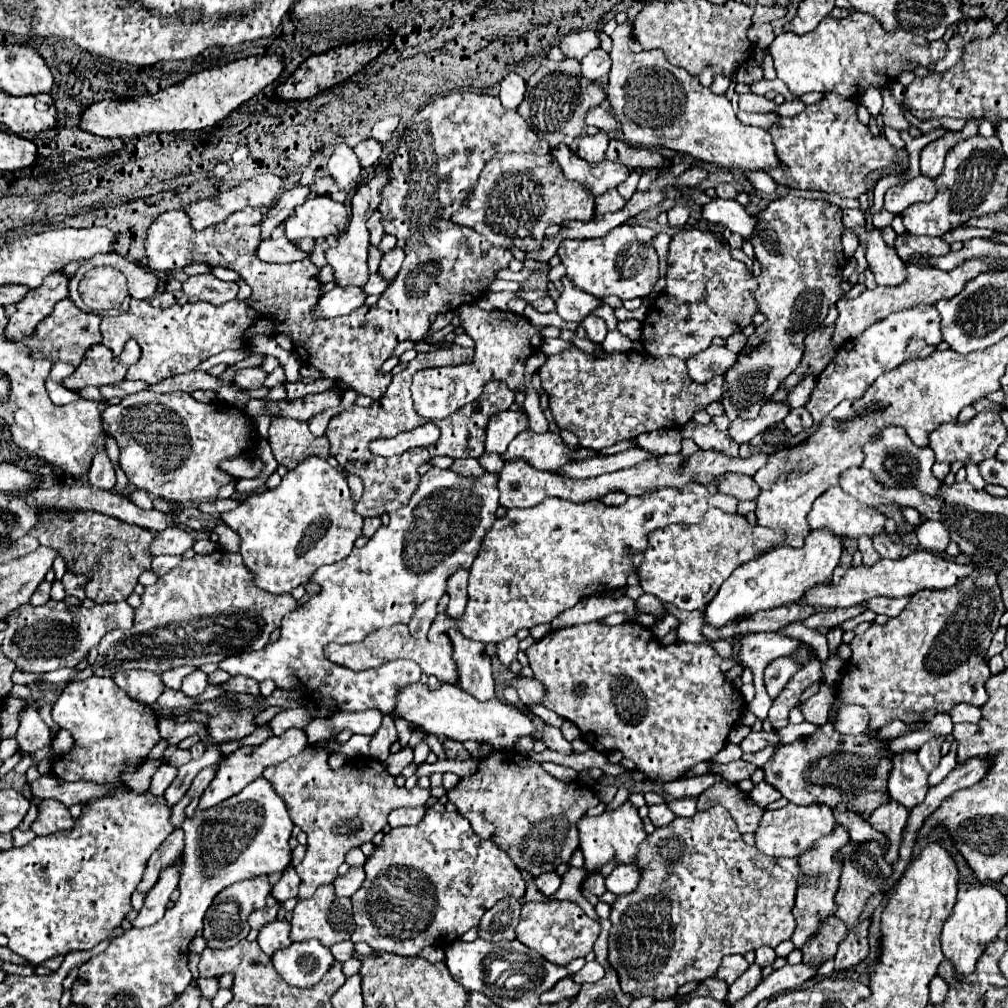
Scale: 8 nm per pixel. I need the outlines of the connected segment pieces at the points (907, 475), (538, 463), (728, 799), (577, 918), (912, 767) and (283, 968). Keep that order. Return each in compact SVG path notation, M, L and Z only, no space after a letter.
M886 427L878 441L864 445L864 453L866 453L864 467L884 487L918 487L930 495L938 493L940 481L930 471L932 463L934 463L932 449L930 447L914 447L914 443L910 443L910 437L906 435L906 431L902 431L902 427Z
M530 429L522 431L514 441L510 443L508 451L502 455L504 461L522 457L526 459L532 467L546 469L546 471L558 471L566 463L572 463L572 449L562 441L560 435L546 431L546 433L534 433Z
M726 779L714 783L714 787L710 787L698 797L698 811L708 811L714 805L726 807L736 819L736 825L742 833L756 831L764 815L764 809L758 807L748 793L742 791L736 783L730 783Z
M532 901L524 903L520 913L520 923L516 927L516 937L536 949L554 965L568 965L576 957L586 957L592 951L596 937L600 935L600 923L590 919L576 903L572 901Z
M896 753L892 759L892 771L888 781L888 791L894 801L904 805L908 811L914 809L928 791L928 775L920 767L916 753Z
M316 939L292 943L272 955L274 969L292 987L314 987L330 969L334 957Z

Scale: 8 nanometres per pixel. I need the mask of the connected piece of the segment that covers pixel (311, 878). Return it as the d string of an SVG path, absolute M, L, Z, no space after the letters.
M306 747L300 755L290 757L274 767L266 767L264 777L274 785L284 799L292 821L308 835L306 857L294 869L300 875L298 899L308 899L320 885L328 885L338 877L338 867L350 849L360 847L388 825L390 811L406 805L424 807L430 791L422 787L406 789L394 783L386 767L372 757L354 757L338 771L328 767L326 751L312 751Z

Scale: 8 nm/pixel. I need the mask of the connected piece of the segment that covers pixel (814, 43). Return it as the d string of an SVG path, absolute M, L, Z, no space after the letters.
M858 11L844 19L826 17L814 31L806 35L780 33L770 45L778 79L782 79L796 97L802 97L810 91L834 91L846 99L858 99L868 87L876 87L884 99L884 125L898 131L908 129L910 125L904 119L900 101L896 101L890 93L890 85L894 85L902 73L938 63L946 51L948 45L942 39L930 43L922 37L912 35L910 31L888 33L874 17Z

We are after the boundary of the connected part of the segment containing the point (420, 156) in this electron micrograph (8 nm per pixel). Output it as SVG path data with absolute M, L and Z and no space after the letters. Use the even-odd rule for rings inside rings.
M472 91L450 93L434 99L430 105L426 105L406 123L406 129L400 139L400 147L396 149L394 161L390 163L390 181L386 183L386 187L382 187L382 203L378 205L378 211L382 213L384 231L404 239L406 259L396 279L388 285L388 289L382 293L378 303L372 307L362 305L356 311L352 311L348 317L314 319L312 315L308 315L308 301L318 301L320 297L318 269L310 263L310 259L294 261L290 265L270 265L258 259L258 255L254 255L254 247L258 247L260 243L260 221L262 221L260 211L246 207L226 217L222 223L216 223L214 227L206 227L206 231L194 231L194 227L190 227L190 219L186 219L182 211L166 211L148 229L148 237L146 237L148 267L156 271L184 269L190 263L208 263L208 265L212 263L212 265L228 267L234 269L252 287L252 297L244 303L232 301L220 307L198 301L192 305L172 305L166 309L152 307L150 303L144 301L132 301L126 313L118 317L102 319L102 327L100 327L104 337L102 345L117 354L126 345L128 339L138 341L138 345L142 347L142 357L136 365L130 367L126 379L160 383L162 379L194 371L202 361L206 361L212 355L218 355L228 349L246 347L248 339L254 333L264 333L264 335L286 333L292 337L294 351L298 353L302 363L320 369L326 377L342 379L344 383L354 387L359 395L378 400L384 395L393 378L391 372L381 374L380 365L392 355L394 347L402 341L424 339L424 335L430 329L432 313L440 315L458 309L462 303L474 303L480 297L480 293L488 291L488 287L496 281L498 271L508 269L508 263L512 261L512 253L508 249L490 247L484 235L478 235L470 227L458 227L456 223L450 223L450 215L454 215L454 211L462 207L470 191L476 187L478 175L482 173L486 161L490 161L496 153L502 151L546 155L550 147L546 139L538 137L524 123L518 111L510 111L502 107L500 99L492 95L476 95Z

